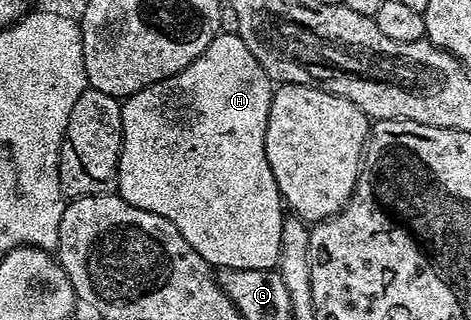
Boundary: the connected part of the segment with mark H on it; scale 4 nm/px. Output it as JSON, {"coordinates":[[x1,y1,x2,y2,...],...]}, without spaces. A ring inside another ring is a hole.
{"coordinates":[[220,32,180,74,122,99,121,156,117,192,129,204,165,216,207,262,219,270,273,270,281,252,285,203,265,156,265,128,273,83,245,40]]}

